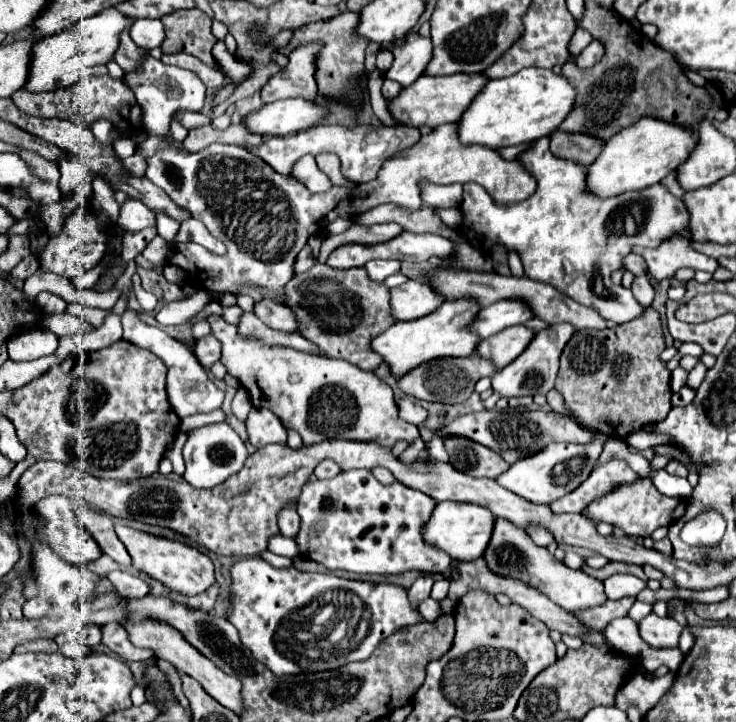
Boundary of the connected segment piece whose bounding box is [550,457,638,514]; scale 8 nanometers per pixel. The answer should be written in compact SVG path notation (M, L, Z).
M612 457L608 463L596 467L592 475L572 493L560 497L550 505L551 510L556 513L581 513L592 501L612 493L620 485L634 483L638 475L628 467L624 459Z

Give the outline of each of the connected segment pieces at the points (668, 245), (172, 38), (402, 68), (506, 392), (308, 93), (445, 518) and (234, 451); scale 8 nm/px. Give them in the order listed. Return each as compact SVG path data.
M670 239L656 249L634 247L632 251L646 259L648 273L656 281L674 277L674 273L682 267L692 267L692 269L700 269L700 271L708 271L708 273L714 273L718 269L716 259L694 251L686 239Z
M180 9L164 15L162 23L166 29L166 39L160 45L162 53L184 51L220 71L216 59L212 57L216 37L210 31L212 21L206 13L202 13L200 9Z
M412 33L406 37L402 47L394 49L394 63L384 73L386 79L398 81L402 87L410 87L420 75L424 75L426 65L432 59L432 41Z
M560 323L560 325L552 325L550 329L538 331L532 343L528 345L528 349L518 359L514 359L508 367L494 373L492 389L500 397L522 397L522 395L536 395L536 393L546 395L554 387L556 373L558 373L558 359L572 333L574 327L570 323Z
M302 45L292 51L284 71L276 73L260 91L262 103L272 103L276 97L306 97L314 99L316 89L316 59L322 45Z
M442 501L436 505L430 521L424 525L424 537L428 539L428 543L446 551L454 561L458 561L458 559L472 561L472 559L478 559L484 555L484 551L490 543L490 537L492 537L494 521L496 521L496 517L486 507L472 505L472 503Z
M216 423L216 425L194 429L190 431L190 441L186 441L184 445L184 461L186 461L184 479L192 483L192 487L212 489L224 483L224 479L228 479L230 475L238 473L244 467L246 457L248 457L248 451L244 441L228 423Z

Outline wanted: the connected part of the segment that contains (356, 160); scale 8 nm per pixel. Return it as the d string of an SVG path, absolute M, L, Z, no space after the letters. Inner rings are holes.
M318 125L312 127L308 131L300 131L294 135L284 135L284 137L268 137L262 141L262 145L252 147L252 145L244 145L248 151L252 151L252 155L260 155L260 159L268 165L274 167L276 173L280 175L292 175L292 167L294 163L304 157L304 155L320 155L320 153L336 153L340 155L342 161L342 175L354 183L368 183L372 179L376 179L382 163L412 147L412 143L416 143L420 139L420 131L418 129L410 129L410 127L374 127L374 125L354 125L354 127L342 127L342 125Z

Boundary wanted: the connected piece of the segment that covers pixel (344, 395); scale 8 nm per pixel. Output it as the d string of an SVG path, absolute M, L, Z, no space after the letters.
M218 315L208 317L208 323L212 325L212 335L222 341L222 363L226 365L228 373L234 375L248 389L254 407L264 407L276 413L286 427L300 433L304 445L312 445L312 443L320 443L324 439L336 437L336 439L374 441L384 447L392 447L396 439L406 439L408 443L412 443L420 435L416 425L406 423L404 419L398 417L398 407L394 403L392 389L382 379L378 379L372 371L364 371L344 359L316 357L294 349L262 345L256 339L244 339L238 335L236 325L226 323Z

